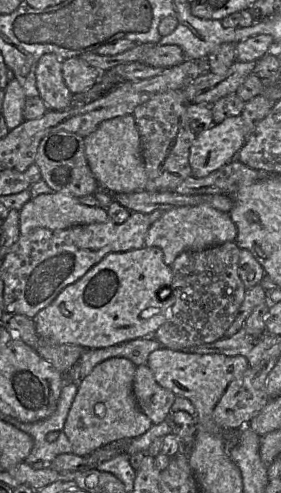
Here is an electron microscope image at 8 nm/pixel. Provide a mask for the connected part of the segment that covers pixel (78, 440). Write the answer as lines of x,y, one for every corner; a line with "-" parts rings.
113,357
97,364
89,375
78,382
78,391
64,425
64,432
72,446
71,453
86,457
98,448
139,437
151,428
151,420
140,410
133,394
135,373
136,366
129,359

